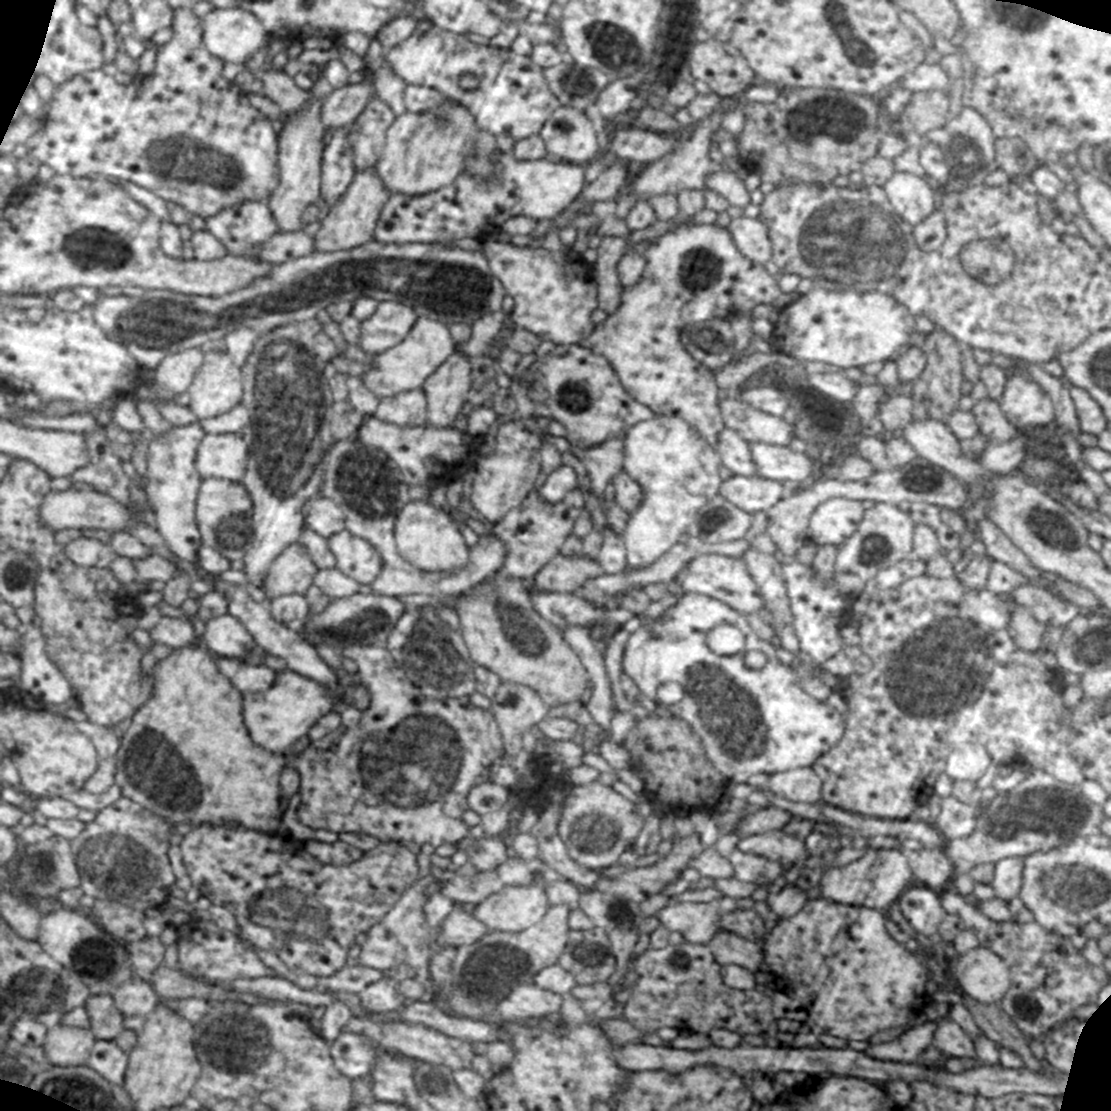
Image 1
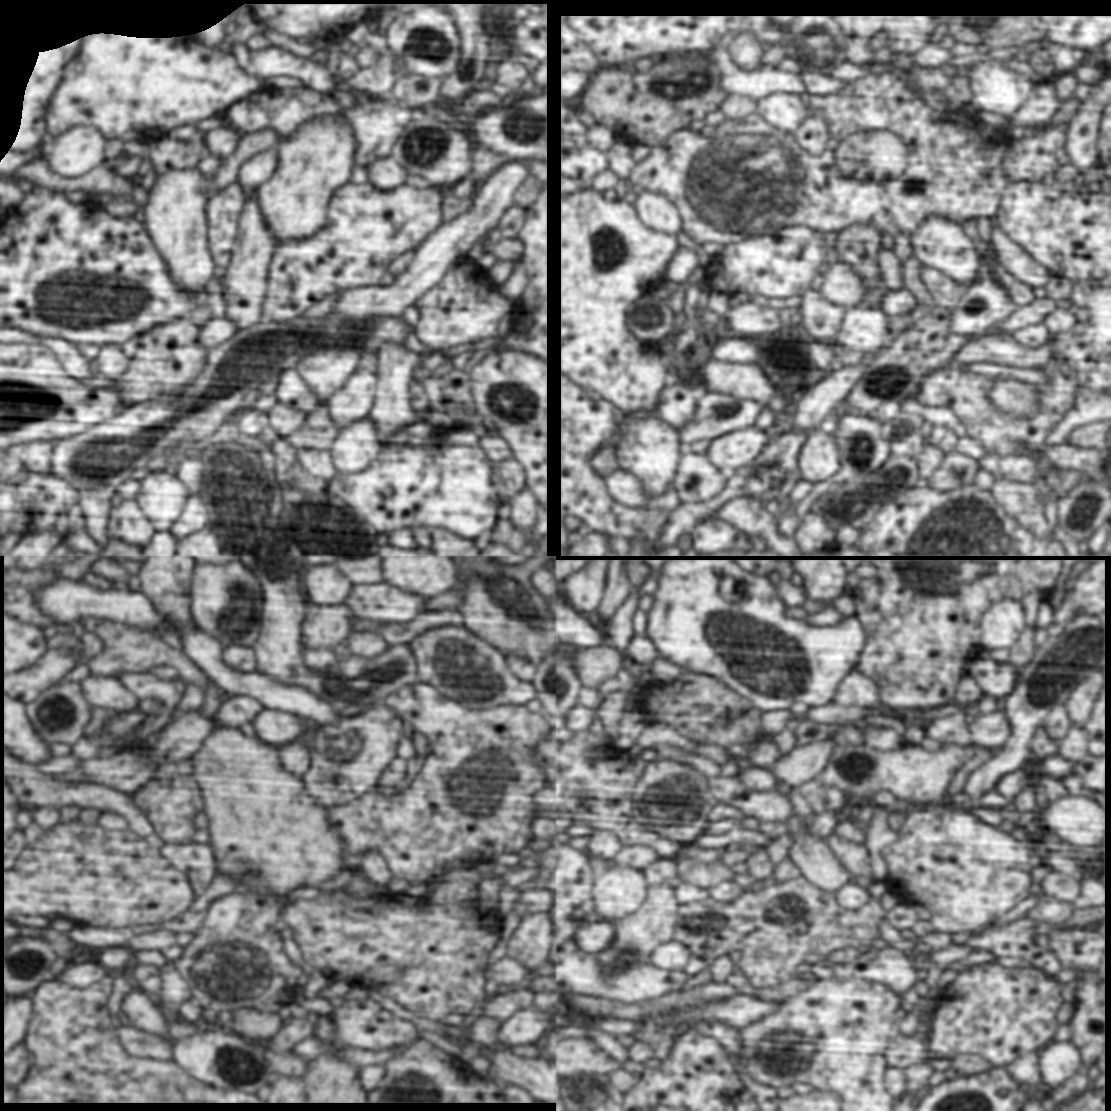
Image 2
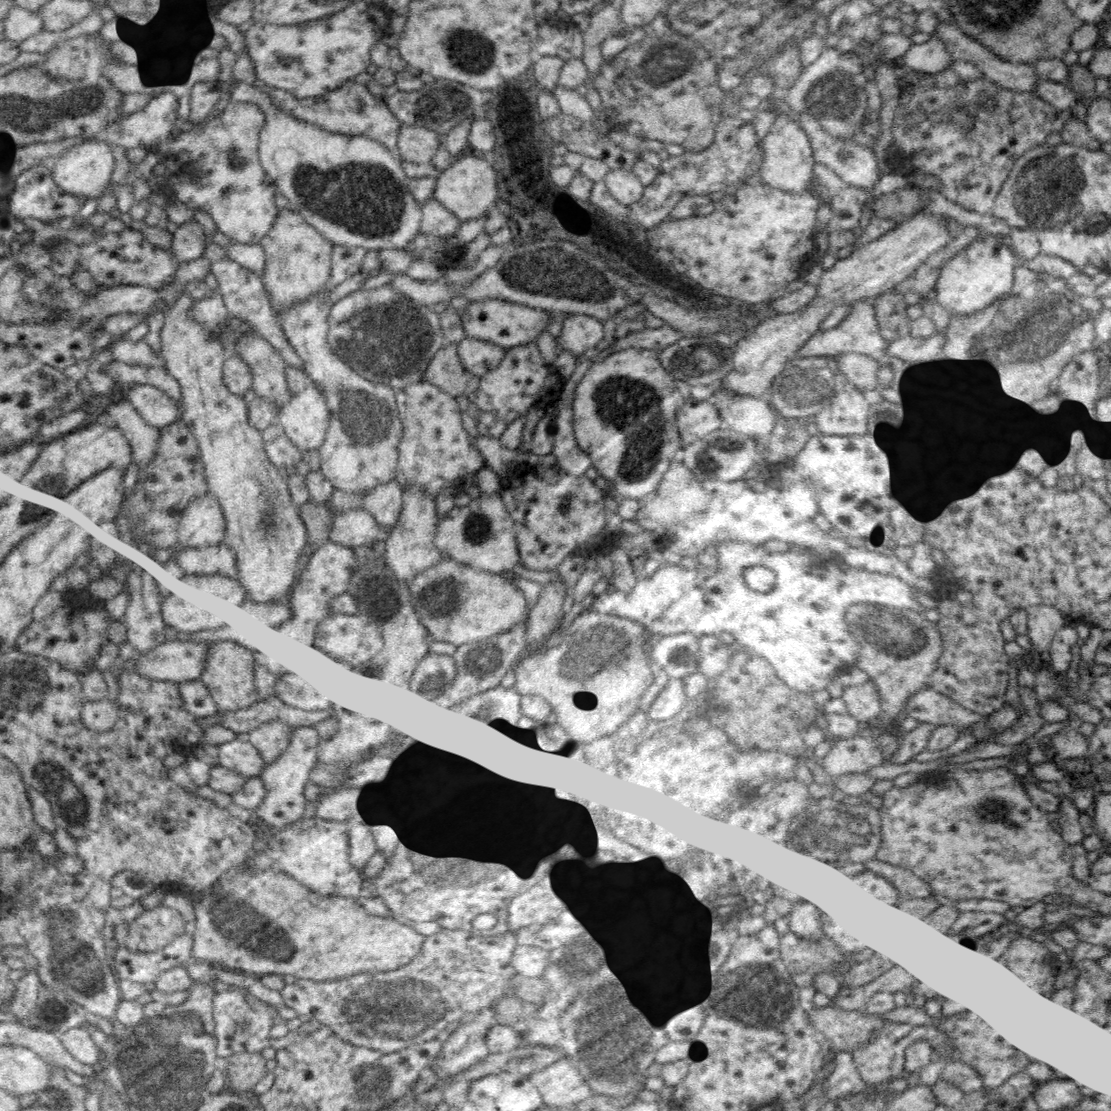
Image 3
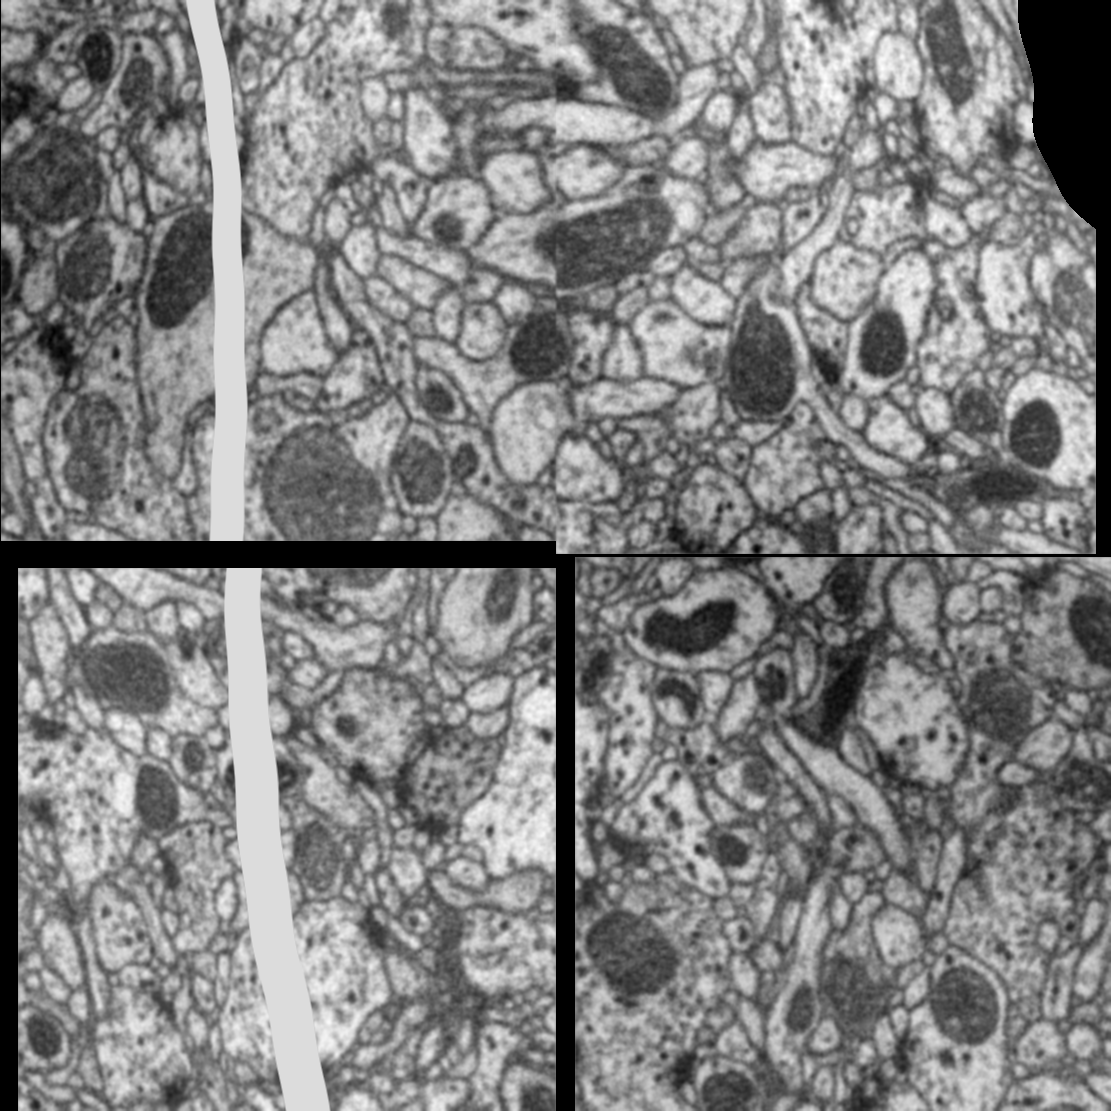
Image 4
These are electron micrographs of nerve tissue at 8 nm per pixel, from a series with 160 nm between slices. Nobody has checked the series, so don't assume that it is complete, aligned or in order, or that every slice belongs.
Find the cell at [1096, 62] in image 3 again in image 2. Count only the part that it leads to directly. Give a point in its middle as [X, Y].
[1043, 103]

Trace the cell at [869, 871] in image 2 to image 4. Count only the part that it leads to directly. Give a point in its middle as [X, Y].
[319, 865]

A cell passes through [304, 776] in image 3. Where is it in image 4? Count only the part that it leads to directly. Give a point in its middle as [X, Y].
[381, 295]

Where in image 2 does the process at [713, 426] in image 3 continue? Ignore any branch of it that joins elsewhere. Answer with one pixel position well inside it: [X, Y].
[738, 449]

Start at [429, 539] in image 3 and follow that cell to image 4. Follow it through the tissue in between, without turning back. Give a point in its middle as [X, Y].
[605, 398]

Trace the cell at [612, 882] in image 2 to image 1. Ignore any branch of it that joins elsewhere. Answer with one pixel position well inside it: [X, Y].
[515, 910]

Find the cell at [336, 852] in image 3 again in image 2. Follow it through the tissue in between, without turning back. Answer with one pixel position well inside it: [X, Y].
[348, 759]

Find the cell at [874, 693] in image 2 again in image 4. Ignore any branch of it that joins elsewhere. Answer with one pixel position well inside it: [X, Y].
[469, 875]

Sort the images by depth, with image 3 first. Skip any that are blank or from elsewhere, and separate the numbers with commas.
3, 4, 1, 2

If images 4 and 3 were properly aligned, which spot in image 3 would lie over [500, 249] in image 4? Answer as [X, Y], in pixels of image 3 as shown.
[269, 609]

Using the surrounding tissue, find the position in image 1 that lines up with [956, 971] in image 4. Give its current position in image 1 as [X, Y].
[1084, 369]

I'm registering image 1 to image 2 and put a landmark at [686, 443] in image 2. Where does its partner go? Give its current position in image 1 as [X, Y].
[714, 472]

